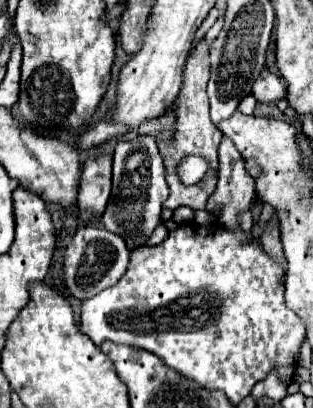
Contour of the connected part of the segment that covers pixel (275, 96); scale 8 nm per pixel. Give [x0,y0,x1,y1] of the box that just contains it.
[252,70,287,102]

